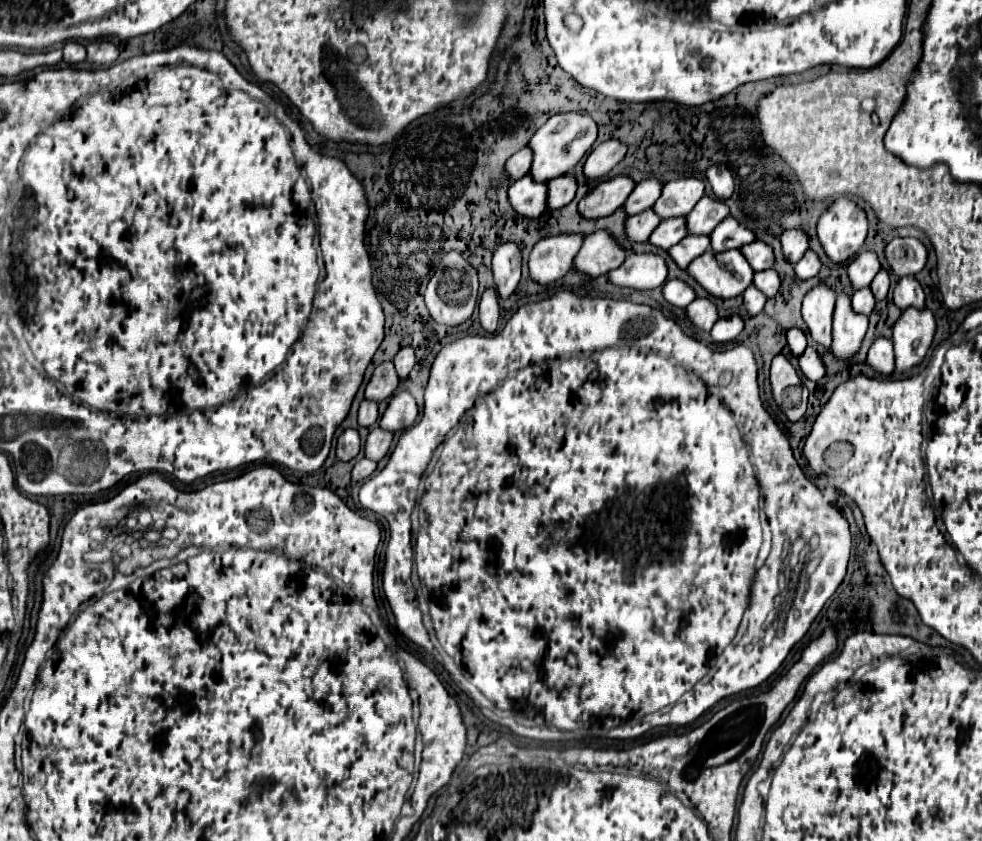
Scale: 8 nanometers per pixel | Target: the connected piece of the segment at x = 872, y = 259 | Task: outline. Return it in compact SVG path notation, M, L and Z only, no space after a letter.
M858 252L848 264L848 276L850 276L852 288L858 290L864 286L870 286L870 282L874 280L880 268L882 266L876 252Z

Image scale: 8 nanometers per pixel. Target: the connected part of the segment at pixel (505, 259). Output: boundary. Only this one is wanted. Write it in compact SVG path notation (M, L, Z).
M504 242L494 250L492 274L500 298L508 298L516 290L520 282L520 268L522 268L522 254L518 244Z

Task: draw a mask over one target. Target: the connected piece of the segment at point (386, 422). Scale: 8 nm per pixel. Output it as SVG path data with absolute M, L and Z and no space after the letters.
M400 390L390 398L386 412L380 418L380 426L390 432L402 432L414 424L418 416L418 406L408 390Z

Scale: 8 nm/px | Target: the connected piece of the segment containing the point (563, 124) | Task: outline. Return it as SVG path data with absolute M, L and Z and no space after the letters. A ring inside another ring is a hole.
M568 112L568 114L554 114L548 118L548 122L538 128L538 132L530 140L530 148L534 150L534 162L530 168L530 174L534 174L534 180L548 182L552 178L558 178L566 172L570 172L578 160L592 148L596 142L598 126L588 114L578 114L578 112Z

